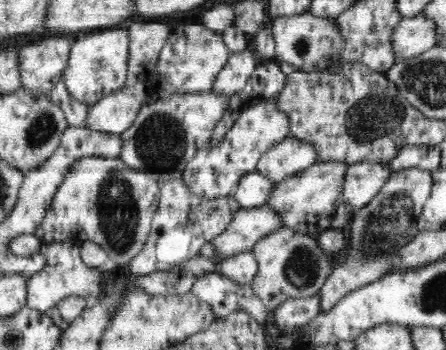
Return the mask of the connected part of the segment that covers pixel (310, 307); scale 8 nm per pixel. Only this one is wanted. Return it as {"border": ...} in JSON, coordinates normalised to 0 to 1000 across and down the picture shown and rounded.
{"border":[[[713,843],[632,863],[612,886],[619,931],[632,954],[657,954],[717,894],[717,863]]]}

